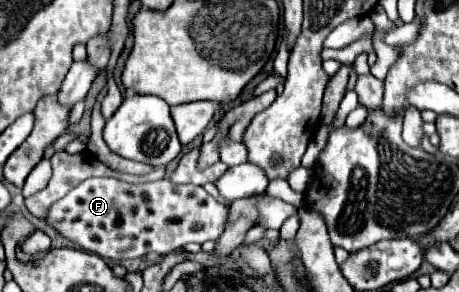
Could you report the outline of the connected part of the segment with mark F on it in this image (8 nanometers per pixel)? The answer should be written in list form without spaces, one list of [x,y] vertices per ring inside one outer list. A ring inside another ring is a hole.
[[[88,178],[76,188],[72,188],[72,192],[68,192],[62,200],[58,200],[50,208],[46,222],[52,224],[52,228],[60,236],[76,242],[80,248],[88,252],[94,252],[110,260],[126,260],[126,258],[140,258],[148,252],[164,256],[176,248],[182,248],[188,242],[202,244],[206,240],[216,240],[224,230],[226,214],[228,208],[216,202],[202,186],[194,184],[178,186],[172,184],[168,178],[144,184],[130,184],[116,178]]]

